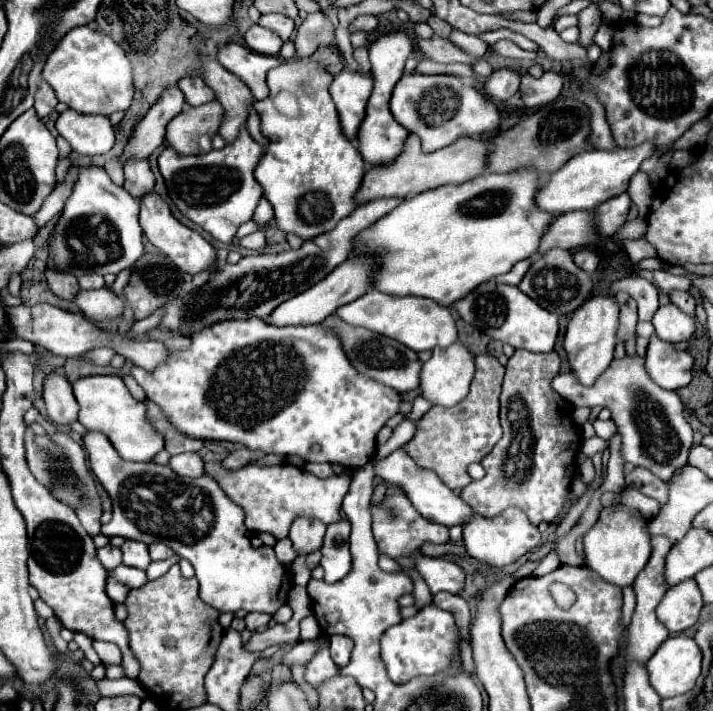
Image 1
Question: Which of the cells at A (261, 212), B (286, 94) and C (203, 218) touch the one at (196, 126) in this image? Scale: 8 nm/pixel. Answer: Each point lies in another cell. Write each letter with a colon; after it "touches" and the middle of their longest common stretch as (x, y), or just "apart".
A: apart
B: apart
C: touches (187, 154)

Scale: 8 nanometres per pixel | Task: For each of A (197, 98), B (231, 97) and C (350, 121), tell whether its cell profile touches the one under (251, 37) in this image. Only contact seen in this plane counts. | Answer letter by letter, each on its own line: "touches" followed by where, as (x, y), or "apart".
A: apart
B: apart
C: apart

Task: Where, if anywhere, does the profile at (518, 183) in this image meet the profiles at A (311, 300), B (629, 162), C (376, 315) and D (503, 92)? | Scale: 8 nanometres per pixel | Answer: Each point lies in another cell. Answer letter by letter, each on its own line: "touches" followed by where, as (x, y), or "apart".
A: touches (372, 280)
B: touches (536, 205)
C: touches (410, 295)
D: apart

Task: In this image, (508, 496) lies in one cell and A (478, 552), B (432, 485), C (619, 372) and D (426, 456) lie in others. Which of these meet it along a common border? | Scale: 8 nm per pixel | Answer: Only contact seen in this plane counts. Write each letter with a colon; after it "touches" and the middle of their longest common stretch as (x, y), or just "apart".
A: touches (504, 511)
B: touches (467, 503)
C: touches (559, 393)
D: touches (498, 415)

